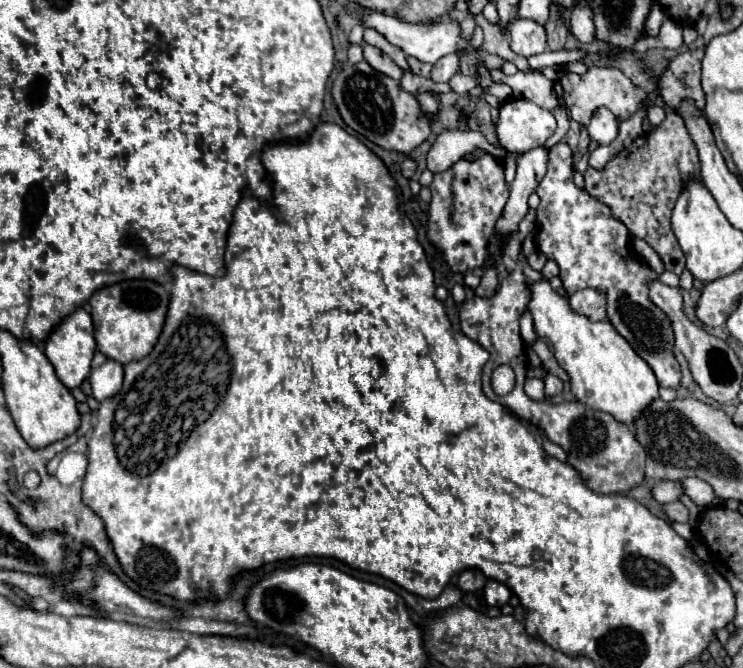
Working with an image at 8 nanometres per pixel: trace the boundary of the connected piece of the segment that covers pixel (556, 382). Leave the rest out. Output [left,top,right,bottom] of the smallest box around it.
[544,376,562,398]

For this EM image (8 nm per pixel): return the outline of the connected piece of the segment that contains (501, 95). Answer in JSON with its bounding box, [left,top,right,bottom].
[488,84,512,102]

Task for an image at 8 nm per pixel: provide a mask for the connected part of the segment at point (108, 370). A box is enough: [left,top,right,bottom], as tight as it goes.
[90,360,124,402]

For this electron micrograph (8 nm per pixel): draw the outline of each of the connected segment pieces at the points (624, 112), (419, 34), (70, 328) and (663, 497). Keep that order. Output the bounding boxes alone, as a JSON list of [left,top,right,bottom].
[[560,66,646,126],[360,14,472,64],[44,306,96,388],[652,480,684,504]]

